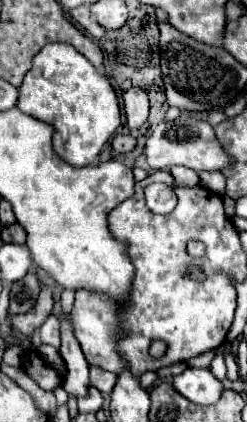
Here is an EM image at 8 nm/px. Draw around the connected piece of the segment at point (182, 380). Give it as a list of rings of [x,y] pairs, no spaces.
[[[196,367],[184,369],[180,375],[174,377],[172,385],[178,389],[178,393],[194,401],[196,405],[216,403],[224,389],[222,381],[216,379],[210,369],[196,369]]]

